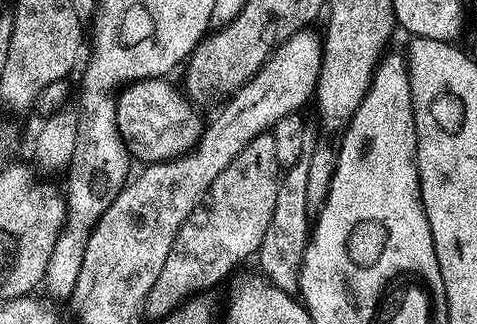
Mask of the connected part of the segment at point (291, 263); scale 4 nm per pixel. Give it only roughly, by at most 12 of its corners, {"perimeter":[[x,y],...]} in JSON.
{"perimeter":[[307,161],[280,179],[258,251],[271,285],[295,295],[310,241]]}

